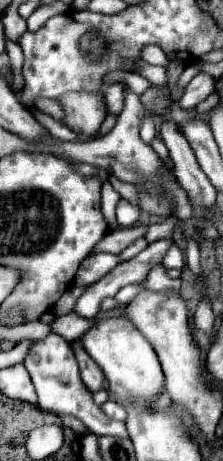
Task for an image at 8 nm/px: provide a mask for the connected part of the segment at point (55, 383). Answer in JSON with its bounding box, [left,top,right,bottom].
[23,333,127,437]

